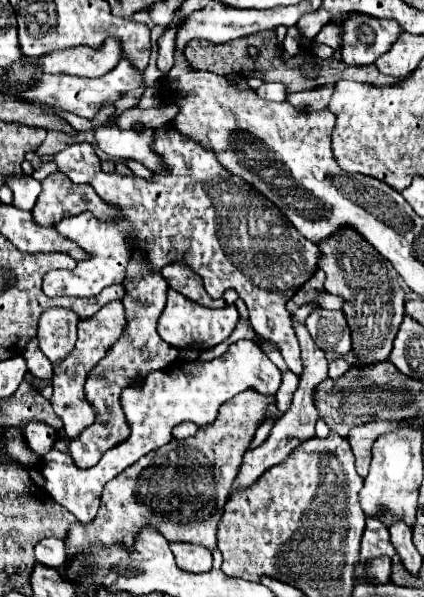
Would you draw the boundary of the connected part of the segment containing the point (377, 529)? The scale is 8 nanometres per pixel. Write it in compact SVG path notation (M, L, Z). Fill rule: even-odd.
M366 517L366 529L362 535L362 549L360 549L362 561L372 559L372 557L380 557L380 555L392 557L396 553L396 547L390 541L388 527L380 521L374 521L374 519L376 517Z

